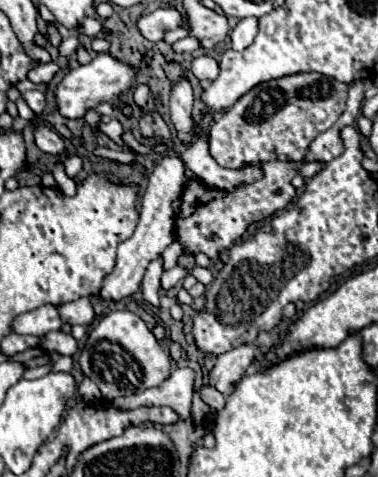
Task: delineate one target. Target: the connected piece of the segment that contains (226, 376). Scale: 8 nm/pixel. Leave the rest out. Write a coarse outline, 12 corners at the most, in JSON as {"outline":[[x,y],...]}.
{"outline":[[237,346],[217,358],[209,384],[231,394],[259,348]]}

